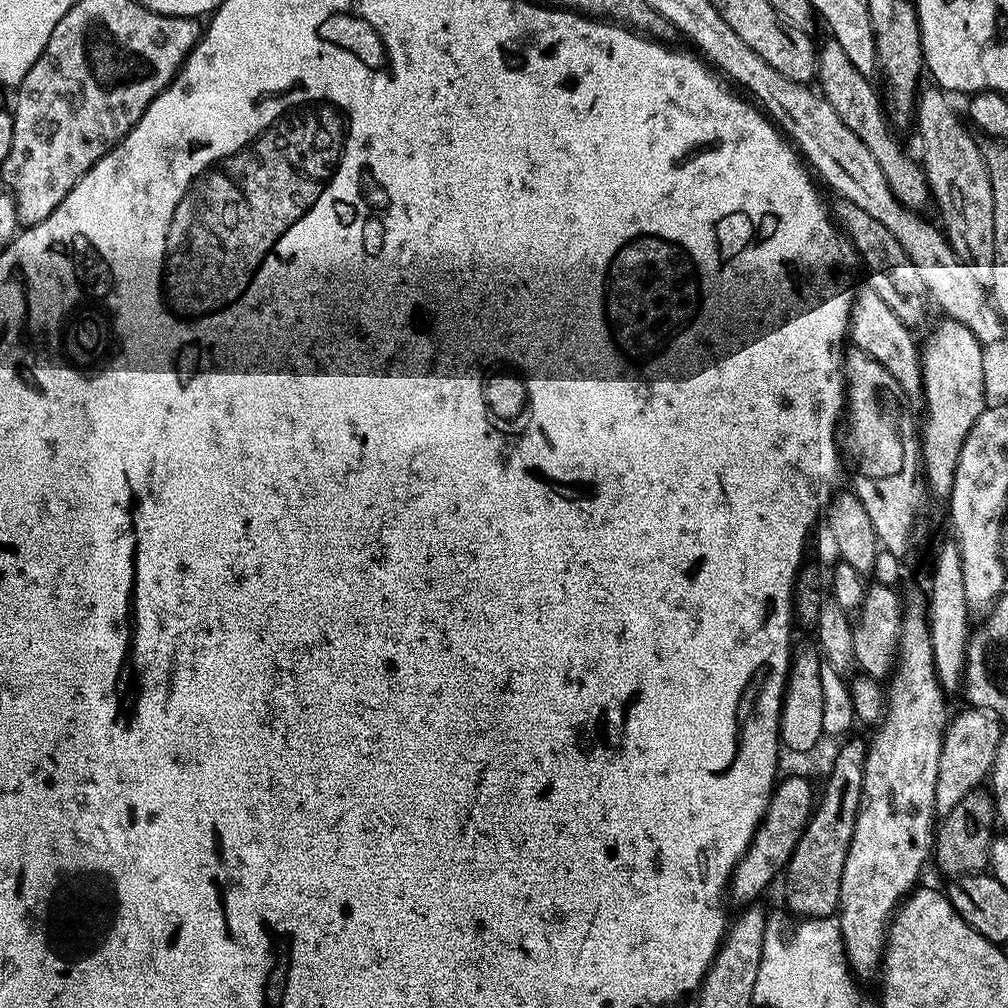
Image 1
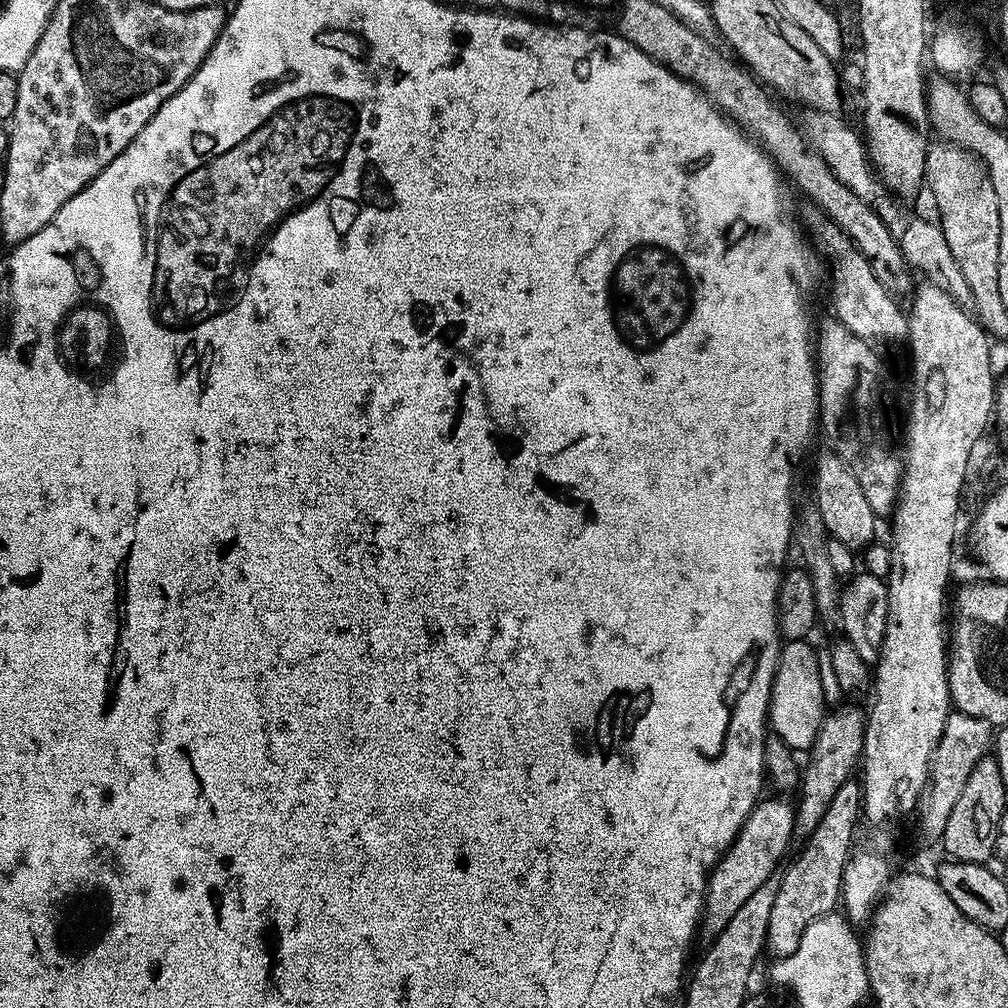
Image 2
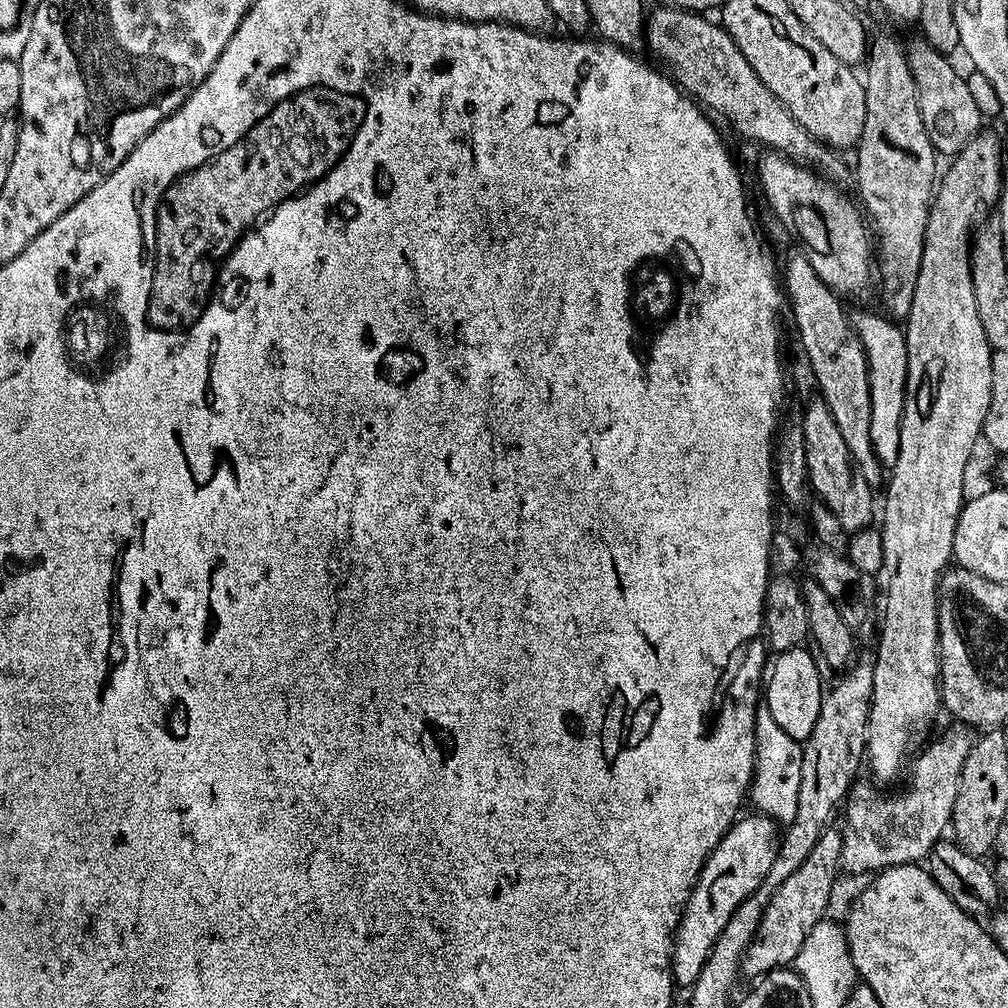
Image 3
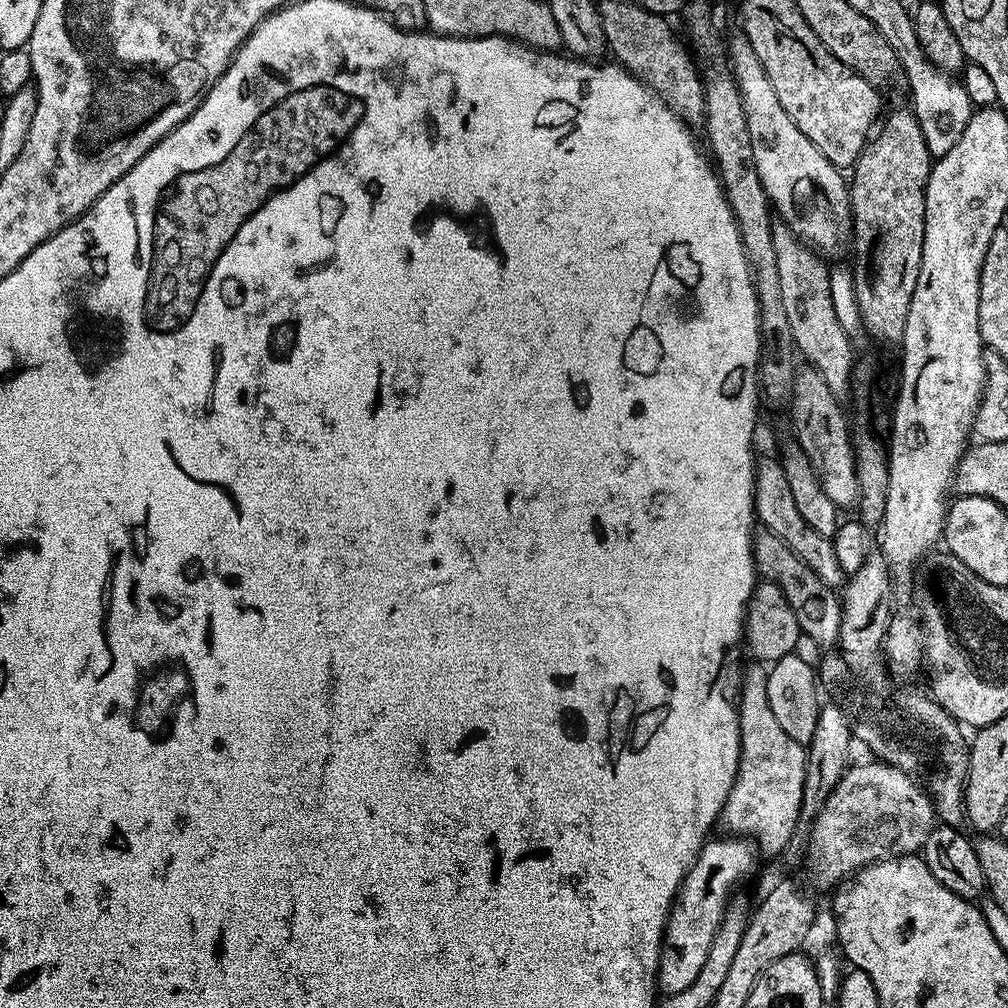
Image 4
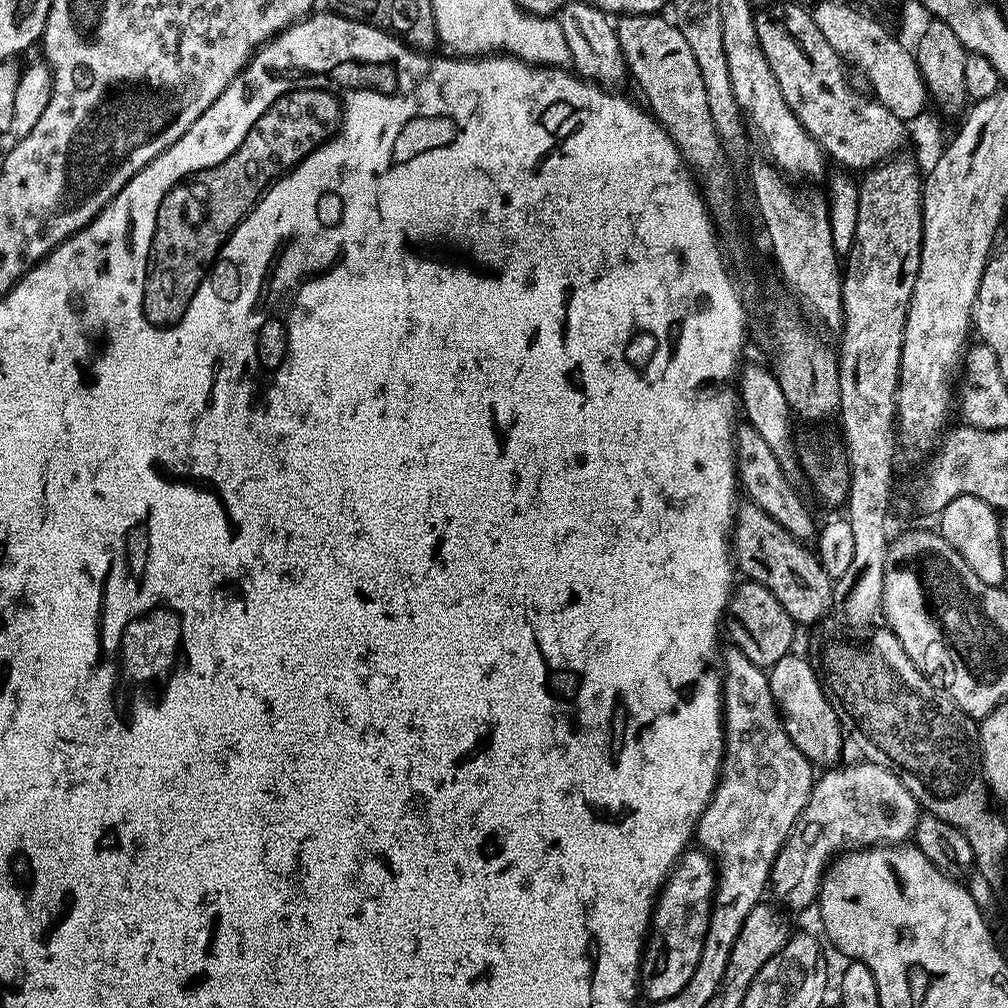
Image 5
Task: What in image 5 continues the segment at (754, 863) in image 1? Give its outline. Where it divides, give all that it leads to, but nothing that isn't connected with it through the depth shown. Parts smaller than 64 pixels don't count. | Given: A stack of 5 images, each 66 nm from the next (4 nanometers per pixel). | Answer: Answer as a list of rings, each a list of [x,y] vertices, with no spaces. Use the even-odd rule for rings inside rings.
[[[689,850],[680,857],[673,868],[660,895],[656,897],[656,907],[652,909],[652,922],[648,930],[648,939],[642,948],[640,961],[639,991],[649,1002],[674,998],[678,990],[694,978],[694,970],[698,970],[698,960],[702,958],[702,944],[706,938],[708,919],[712,913],[712,896],[716,892],[716,865],[711,856],[703,850]]]

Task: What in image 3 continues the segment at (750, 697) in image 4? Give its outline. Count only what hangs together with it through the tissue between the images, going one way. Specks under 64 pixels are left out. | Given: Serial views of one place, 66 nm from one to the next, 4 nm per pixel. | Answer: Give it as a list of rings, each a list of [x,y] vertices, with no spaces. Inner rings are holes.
[[[766,706],[756,709],[756,761],[752,771],[752,785],[748,787],[747,799],[757,813],[771,816],[777,825],[787,826],[794,822],[794,814],[798,810],[798,786],[802,783],[802,744],[790,738],[778,722],[774,722],[774,714]]]

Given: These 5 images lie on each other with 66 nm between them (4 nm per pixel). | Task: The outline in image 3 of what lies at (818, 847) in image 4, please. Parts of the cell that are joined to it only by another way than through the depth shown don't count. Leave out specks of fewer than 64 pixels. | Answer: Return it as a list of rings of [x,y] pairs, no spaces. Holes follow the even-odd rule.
[[[952,722],[932,745],[929,743],[915,757],[916,769],[901,792],[880,796],[875,783],[853,784],[842,805],[844,826],[839,829],[842,842],[840,868],[844,872],[876,874],[899,864],[923,861],[928,851],[949,831],[962,766],[973,743],[973,729],[969,725]]]

